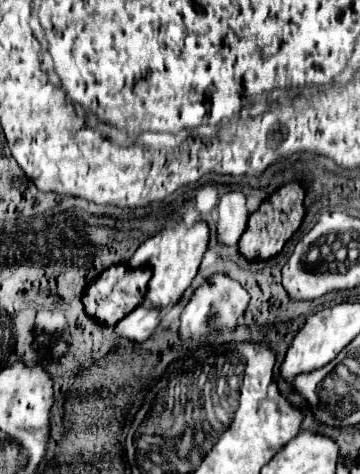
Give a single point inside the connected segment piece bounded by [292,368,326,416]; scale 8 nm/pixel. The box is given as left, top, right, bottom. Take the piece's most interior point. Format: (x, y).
(306, 385)

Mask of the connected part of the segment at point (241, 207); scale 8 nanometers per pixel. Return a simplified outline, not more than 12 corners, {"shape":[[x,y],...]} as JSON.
{"shape":[[246,196],[220,198],[216,238],[238,244],[248,222]]}

